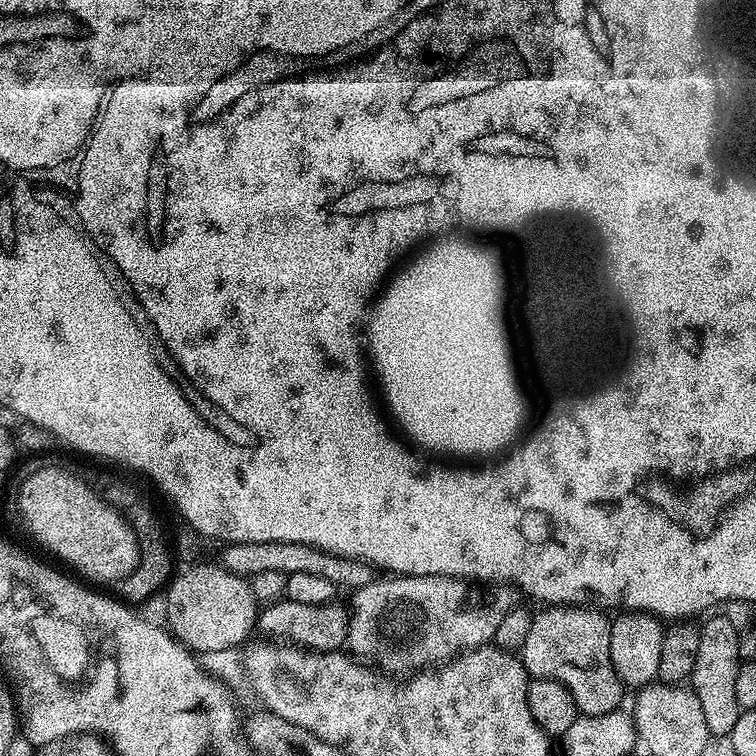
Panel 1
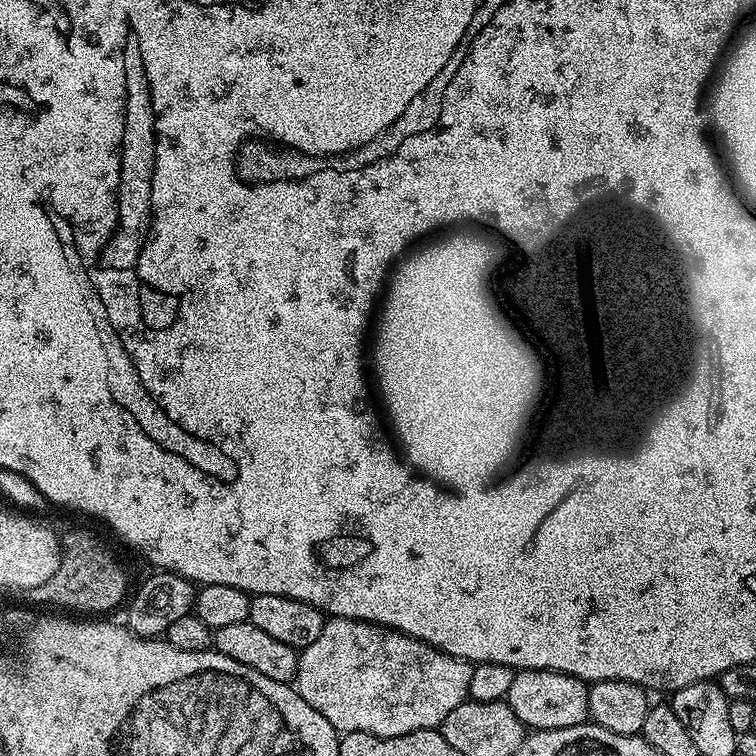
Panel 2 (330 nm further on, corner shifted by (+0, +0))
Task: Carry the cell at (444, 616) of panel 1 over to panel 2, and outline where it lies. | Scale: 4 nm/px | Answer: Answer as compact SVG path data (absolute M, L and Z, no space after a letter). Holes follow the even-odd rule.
M334 616L325 619L322 634L318 634L318 639L315 642L310 642L310 646L306 646L299 653L296 662L294 687L296 693L314 710L318 710L318 714L322 714L322 718L326 718L326 722L330 722L330 726L334 726L337 732L341 734L346 732L369 732L375 736L401 736L402 734L410 734L414 730L439 729L440 723L446 718L446 714L450 714L450 710L454 710L454 706L458 706L469 699L468 687L470 686L472 670L473 665L469 664L468 661L446 654L418 638L396 631L395 628L386 628L382 624L371 624L365 620L351 620L350 618Z

